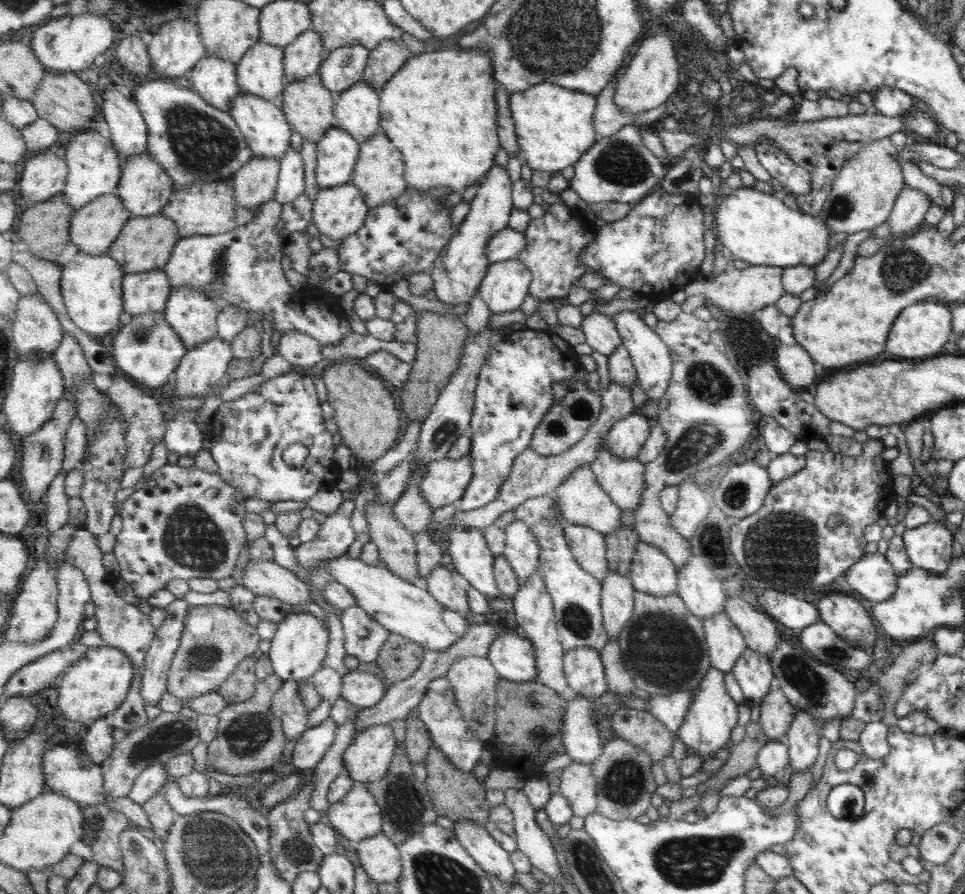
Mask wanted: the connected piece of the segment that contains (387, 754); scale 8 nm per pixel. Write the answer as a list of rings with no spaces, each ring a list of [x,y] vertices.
[[[374,724],[357,733],[352,745],[345,751],[345,772],[356,782],[381,782],[388,773],[396,753],[396,734],[390,724]]]

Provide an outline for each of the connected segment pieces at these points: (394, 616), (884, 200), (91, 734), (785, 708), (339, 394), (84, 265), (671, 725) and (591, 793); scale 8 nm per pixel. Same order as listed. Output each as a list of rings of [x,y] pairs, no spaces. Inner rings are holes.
[[[343,555],[320,564],[333,576],[334,580],[344,584],[357,599],[358,605],[367,614],[380,622],[392,633],[400,634],[418,642],[425,649],[445,650],[466,636],[470,629],[465,615],[449,610],[441,604],[427,589],[396,575],[385,566],[370,566],[359,557]]]
[[[885,137],[859,147],[851,158],[844,161],[833,179],[821,212],[817,214],[830,233],[847,236],[886,222],[896,197],[904,187],[896,154],[898,149]]]
[[[109,718],[95,721],[87,728],[83,738],[83,750],[87,759],[98,765],[111,756],[114,744],[113,726]]]
[[[775,687],[763,696],[758,706],[758,723],[762,728],[762,733],[769,739],[783,741],[784,732],[793,720],[794,708]]]
[[[336,361],[325,368],[321,379],[328,390],[327,402],[334,410],[333,419],[342,443],[351,448],[357,464],[370,471],[369,465],[385,456],[397,444],[401,432],[401,414],[395,406],[395,396],[391,396],[379,376],[371,376],[371,372],[360,361]]]
[[[79,250],[63,266],[62,295],[73,322],[91,337],[103,338],[121,327],[121,314],[126,312],[124,301],[124,276],[121,264],[108,254],[91,255]]]
[[[695,690],[673,695],[653,695],[648,711],[664,722],[673,734],[678,734],[689,710],[690,697]]]
[[[573,760],[562,771],[560,793],[569,800],[577,816],[587,818],[597,813],[600,806],[598,798],[598,778],[592,765]]]

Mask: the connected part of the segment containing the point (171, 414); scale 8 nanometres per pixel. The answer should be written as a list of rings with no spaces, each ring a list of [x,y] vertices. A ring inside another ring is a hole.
[[[165,407],[164,416],[167,424],[164,442],[169,451],[195,458],[201,450],[208,447],[203,444],[205,435],[201,432],[199,424],[195,423],[187,412]]]

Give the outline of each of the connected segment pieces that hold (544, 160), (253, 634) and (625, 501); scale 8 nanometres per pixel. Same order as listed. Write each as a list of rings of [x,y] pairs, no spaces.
[[[544,82],[510,95],[512,115],[516,124],[520,158],[533,171],[557,173],[574,166],[596,144],[595,95],[569,90],[551,82]]]
[[[221,605],[202,606],[187,617],[180,647],[172,660],[172,669],[168,677],[168,691],[185,702],[189,698],[199,698],[204,694],[218,692],[220,686],[227,683],[237,667],[259,648],[261,637],[257,627],[248,624],[232,607]]]
[[[605,445],[590,468],[600,481],[600,485],[608,491],[609,496],[622,510],[634,512],[640,507],[647,483],[645,483],[646,466],[639,458],[633,460],[615,458],[611,454],[611,449]]]

